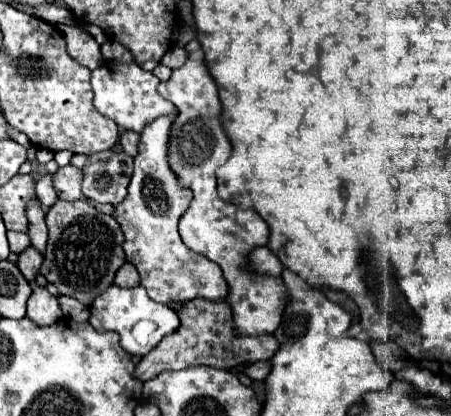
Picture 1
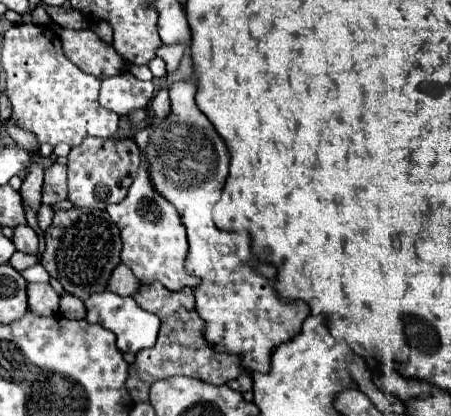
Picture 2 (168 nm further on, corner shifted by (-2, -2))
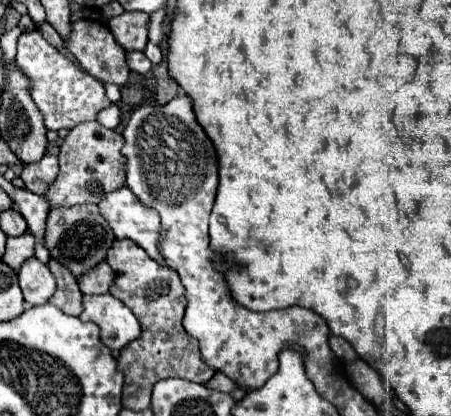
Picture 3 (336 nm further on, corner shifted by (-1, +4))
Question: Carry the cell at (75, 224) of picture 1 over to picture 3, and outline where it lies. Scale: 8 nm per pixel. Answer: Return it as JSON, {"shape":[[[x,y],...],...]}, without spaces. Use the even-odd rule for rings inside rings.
{"shape":[[[74,205],[74,207],[58,207],[50,209],[48,221],[46,221],[46,247],[50,255],[72,271],[74,277],[80,277],[84,271],[96,267],[100,261],[104,261],[106,251],[112,245],[114,233],[104,221],[104,217],[98,213],[96,205]]]}

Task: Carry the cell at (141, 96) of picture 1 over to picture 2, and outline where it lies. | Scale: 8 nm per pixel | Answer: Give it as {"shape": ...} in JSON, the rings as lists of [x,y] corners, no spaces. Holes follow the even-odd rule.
{"shape":[[[129,71],[121,75],[107,77],[101,85],[99,103],[101,107],[117,113],[117,115],[129,115],[137,109],[149,109],[147,105],[153,101],[155,85],[153,81],[141,81]]]}

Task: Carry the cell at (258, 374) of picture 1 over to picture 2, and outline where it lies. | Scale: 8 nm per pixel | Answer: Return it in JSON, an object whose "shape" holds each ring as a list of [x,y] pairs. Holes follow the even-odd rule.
{"shape":[[[241,373],[237,379],[233,379],[231,383],[229,383],[229,387],[233,387],[235,391],[251,391],[253,389],[253,377],[249,375],[249,373]]]}

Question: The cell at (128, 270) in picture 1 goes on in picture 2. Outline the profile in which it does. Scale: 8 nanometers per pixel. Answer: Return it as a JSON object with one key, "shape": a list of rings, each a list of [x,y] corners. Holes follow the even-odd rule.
{"shape":[[[121,263],[115,267],[115,271],[109,279],[109,291],[133,297],[139,291],[139,279],[133,275],[133,271],[127,265]]]}

